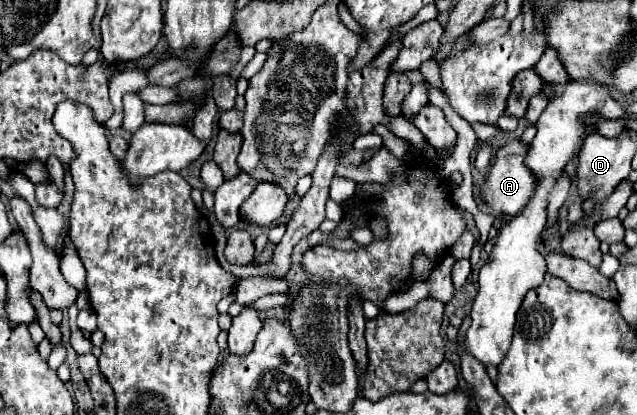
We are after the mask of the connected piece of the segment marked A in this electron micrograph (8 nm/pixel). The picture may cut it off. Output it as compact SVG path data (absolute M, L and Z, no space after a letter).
M513 140L509 144L505 144L503 148L497 150L495 156L495 164L491 166L483 186L479 186L479 194L483 196L483 200L489 204L489 208L493 212L501 212L501 214L509 214L509 216L517 216L531 200L535 188L537 188L537 176L525 166L525 156L529 152L529 146L523 140Z

